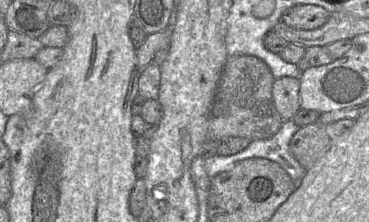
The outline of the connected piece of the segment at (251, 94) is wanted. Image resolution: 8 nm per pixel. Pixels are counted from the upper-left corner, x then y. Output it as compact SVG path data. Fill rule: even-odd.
M251 55L229 57L223 68L208 120L208 139L243 137L250 141L267 139L276 134L285 121L277 111L272 97L276 78L269 66Z

